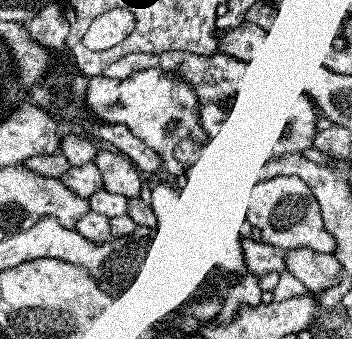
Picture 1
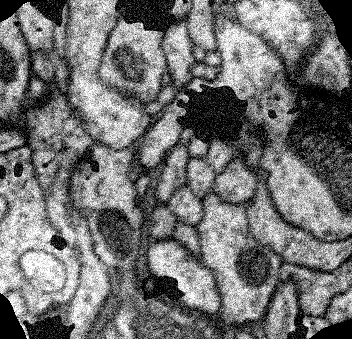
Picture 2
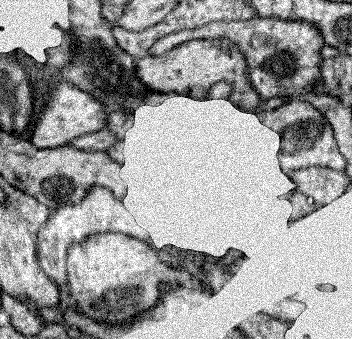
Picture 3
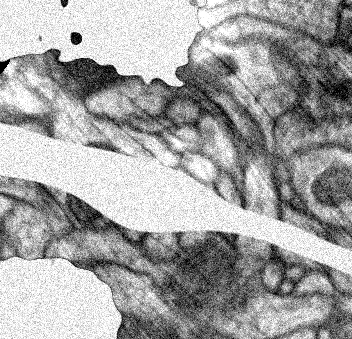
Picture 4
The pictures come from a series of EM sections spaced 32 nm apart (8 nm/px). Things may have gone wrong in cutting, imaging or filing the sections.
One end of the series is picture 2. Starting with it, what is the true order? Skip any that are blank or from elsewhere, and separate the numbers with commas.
2, 4, 1, 3

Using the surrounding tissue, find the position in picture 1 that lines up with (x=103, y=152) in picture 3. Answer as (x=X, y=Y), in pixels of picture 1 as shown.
(x=53, y=178)

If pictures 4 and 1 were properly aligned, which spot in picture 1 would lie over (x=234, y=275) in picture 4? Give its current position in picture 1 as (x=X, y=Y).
(x=217, y=290)

